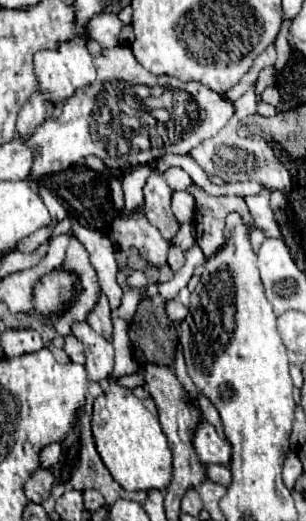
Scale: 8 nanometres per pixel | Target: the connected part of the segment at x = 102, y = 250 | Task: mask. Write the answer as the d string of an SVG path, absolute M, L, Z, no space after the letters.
M68 213L68 217L70 217L70 223L72 223L72 235L90 253L90 263L92 263L96 275L98 275L98 283L100 283L102 293L108 297L110 307L116 309L120 305L120 299L122 299L122 287L116 281L118 263L114 259L112 241L102 233L90 233L90 229L80 225L78 219L72 213Z

